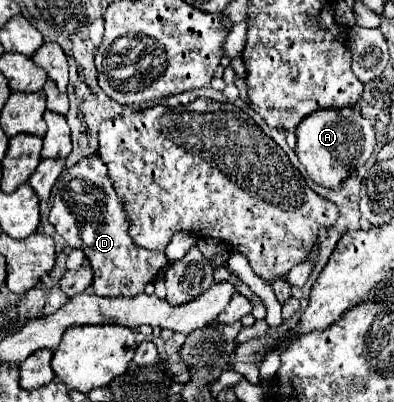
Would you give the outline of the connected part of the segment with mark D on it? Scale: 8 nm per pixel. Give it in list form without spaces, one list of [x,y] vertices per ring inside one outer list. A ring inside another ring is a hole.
[[[99,156],[81,158],[57,178],[49,222],[71,248],[83,250],[93,268],[93,292],[97,296],[137,296],[167,264],[163,252],[143,250],[129,240],[129,220],[113,192],[107,168]]]

